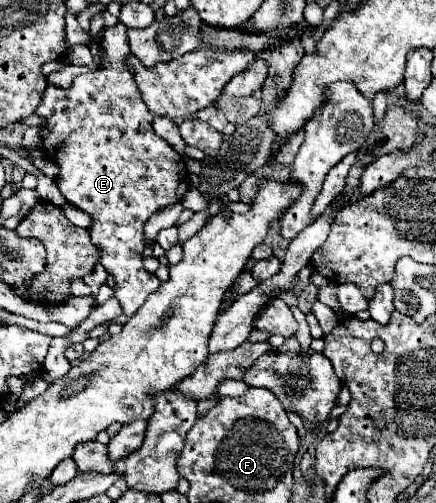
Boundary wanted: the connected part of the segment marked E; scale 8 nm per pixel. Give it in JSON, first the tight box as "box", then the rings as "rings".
{"box":[36,21,190,317],"rings":[[[118,21],[114,27],[106,27],[102,33],[102,45],[106,51],[108,67],[100,67],[90,75],[78,75],[70,89],[48,85],[36,113],[46,117],[46,125],[42,129],[42,149],[60,165],[56,185],[72,205],[92,215],[94,223],[88,231],[94,239],[94,245],[102,249],[100,263],[116,279],[116,299],[122,305],[124,317],[132,317],[146,301],[146,297],[160,287],[160,279],[148,273],[142,265],[144,223],[152,213],[178,203],[188,191],[190,179],[182,155],[178,155],[168,141],[152,131],[154,115],[150,109],[146,109],[136,81],[124,63],[124,57],[130,53],[128,27],[122,25],[122,21]]]}

